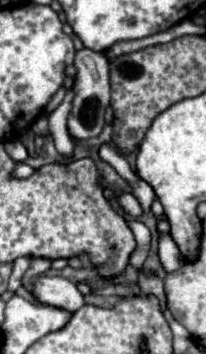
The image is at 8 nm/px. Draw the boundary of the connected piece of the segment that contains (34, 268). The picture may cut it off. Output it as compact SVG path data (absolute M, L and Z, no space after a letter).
M34 258L31 262L31 265L24 277L22 278L22 286L26 288L26 292L32 294L34 286L32 286L33 277L39 276L46 272L51 267L51 260L46 258Z

